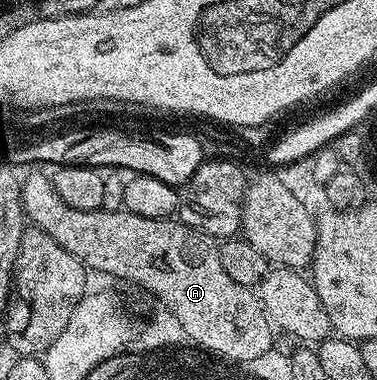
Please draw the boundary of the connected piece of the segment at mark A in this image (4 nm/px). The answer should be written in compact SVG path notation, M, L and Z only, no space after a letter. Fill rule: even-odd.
M43 180L39 190L24 193L23 209L26 217L31 218L38 229L44 230L65 252L75 254L88 271L96 270L99 274L112 274L115 278L128 278L135 286L141 286L148 290L156 298L158 305L165 308L177 318L182 333L186 337L199 338L203 342L203 350L220 354L221 357L229 358L229 352L237 352L237 330L231 322L247 322L255 316L267 316L263 304L257 297L254 289L237 284L232 280L225 268L221 268L221 256L219 247L208 235L201 230L194 230L184 222L170 218L146 218L137 216L133 212L121 209L119 211L78 210L69 208L57 196L54 186L50 181Z

